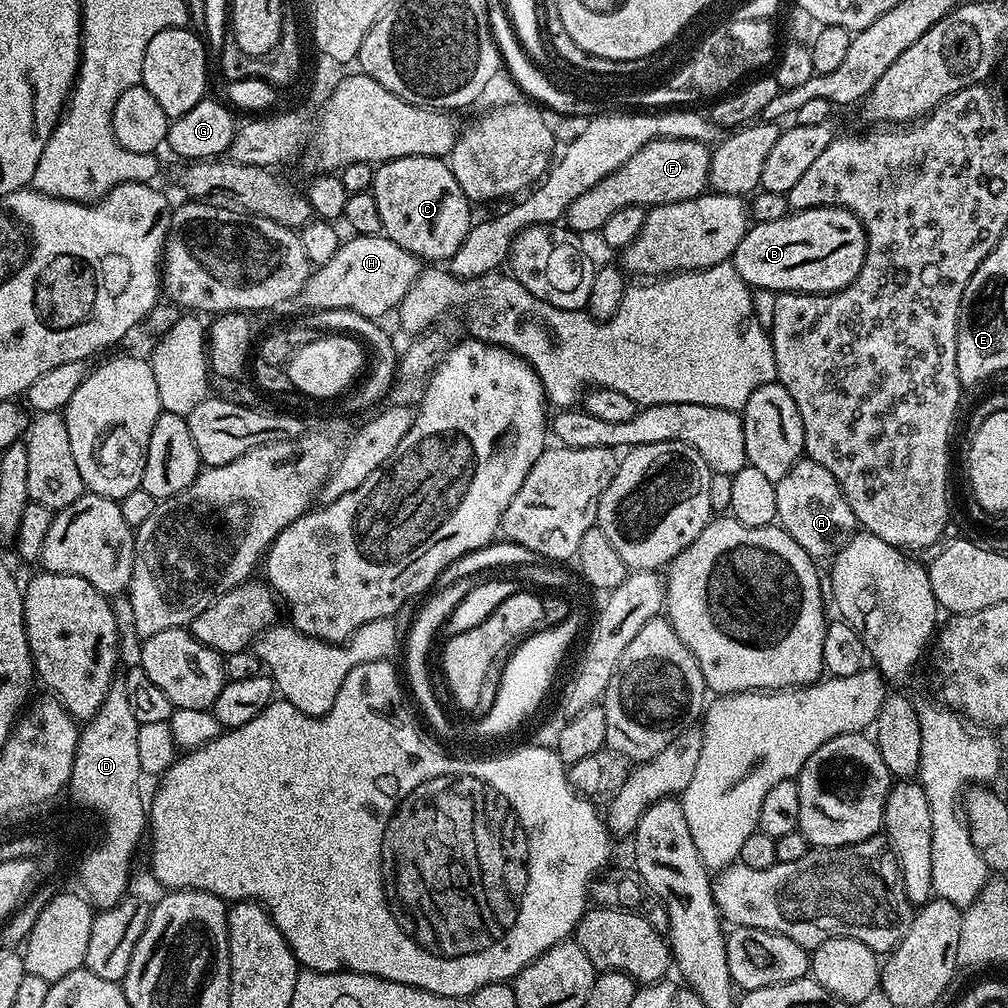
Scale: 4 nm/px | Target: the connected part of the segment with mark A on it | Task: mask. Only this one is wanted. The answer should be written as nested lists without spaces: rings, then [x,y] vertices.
[[[807,458],[797,460],[796,465],[781,480],[776,481],[776,497],[778,498],[776,518],[779,527],[784,528],[786,534],[790,534],[790,538],[794,538],[794,542],[798,542],[798,546],[802,546],[802,550],[806,550],[806,554],[810,554],[813,558],[835,557],[837,552],[842,551],[851,542],[858,531],[854,514],[834,478],[834,474],[830,474],[830,470],[826,470],[826,466],[818,466],[818,462]]]

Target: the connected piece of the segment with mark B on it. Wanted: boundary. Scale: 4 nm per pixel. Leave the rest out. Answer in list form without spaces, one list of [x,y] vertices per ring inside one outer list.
[[[801,208],[789,211],[774,222],[753,223],[748,233],[738,242],[730,263],[738,270],[738,278],[753,290],[764,289],[775,294],[805,292],[824,296],[828,292],[841,292],[862,270],[862,262],[868,253],[868,239],[859,218],[844,208]]]

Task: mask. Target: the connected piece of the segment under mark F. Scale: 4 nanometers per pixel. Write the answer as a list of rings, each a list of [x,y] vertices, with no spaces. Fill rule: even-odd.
[[[665,139],[651,141],[648,145],[642,146],[621,168],[614,170],[608,177],[602,178],[592,189],[586,190],[584,194],[570,202],[566,213],[567,227],[577,234],[599,233],[604,227],[606,218],[610,218],[610,214],[623,208],[682,202],[701,195],[709,187],[708,171],[710,170],[711,157],[709,145],[703,144],[702,141]]]

